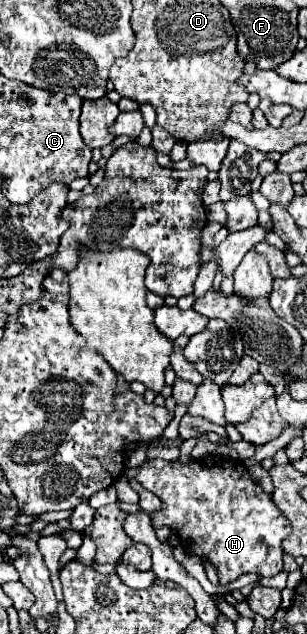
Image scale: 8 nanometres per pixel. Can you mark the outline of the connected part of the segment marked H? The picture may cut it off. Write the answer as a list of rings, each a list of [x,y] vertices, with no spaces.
[[[205,457],[205,459],[197,459],[197,461],[191,461],[187,465],[183,463],[169,463],[169,461],[161,461],[161,459],[151,459],[151,461],[145,461],[141,463],[135,479],[151,493],[155,493],[159,499],[161,499],[161,509],[155,511],[151,515],[151,523],[153,523],[153,529],[159,529],[159,527],[169,527],[177,533],[179,541],[181,541],[181,547],[189,553],[195,553],[199,555],[201,559],[209,559],[215,567],[217,567],[217,573],[219,573],[219,583],[221,585],[227,585],[231,581],[235,581],[237,577],[241,577],[243,573],[255,573],[255,575],[261,575],[261,577],[275,577],[281,569],[283,569],[283,551],[281,551],[281,541],[291,533],[291,527],[289,527],[289,519],[279,511],[279,507],[273,503],[273,497],[269,493],[265,493],[249,475],[249,471],[245,469],[243,463],[233,463],[229,459],[221,459],[221,457]]]

